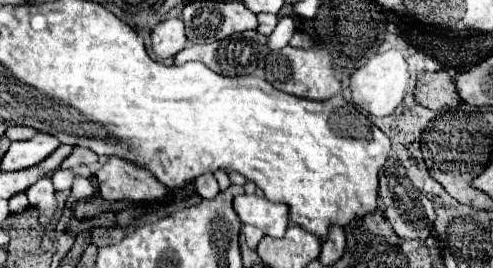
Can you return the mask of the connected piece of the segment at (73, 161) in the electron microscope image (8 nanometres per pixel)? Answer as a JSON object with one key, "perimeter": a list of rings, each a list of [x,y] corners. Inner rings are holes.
{"perimeter":[[[74,147],[74,151],[62,161],[60,169],[70,169],[70,167],[78,167],[78,165],[94,165],[98,161],[98,155],[84,149],[84,147]]]}

